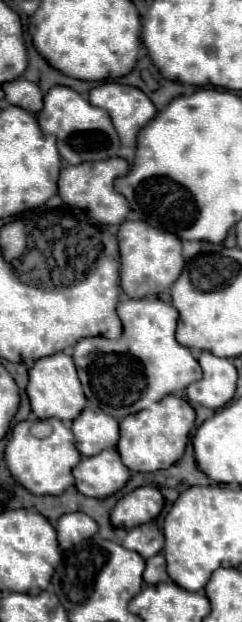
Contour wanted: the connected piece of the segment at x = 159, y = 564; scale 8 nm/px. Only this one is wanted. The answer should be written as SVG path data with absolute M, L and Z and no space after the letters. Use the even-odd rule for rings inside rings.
M158 553L154 557L150 557L146 561L146 571L144 571L144 581L148 585L156 585L158 581L168 581L168 573L166 573L166 561L164 555Z

